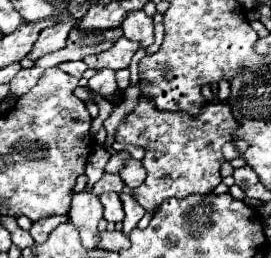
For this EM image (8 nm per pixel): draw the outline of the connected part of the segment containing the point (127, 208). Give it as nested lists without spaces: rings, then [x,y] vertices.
[[[120,193],[120,201],[124,203],[124,213],[126,213],[126,217],[124,217],[124,221],[122,221],[122,231],[128,235],[136,225],[138,225],[138,221],[144,217],[144,209],[140,207],[140,203],[136,203],[136,199],[132,197],[132,195],[128,195],[128,193]]]

